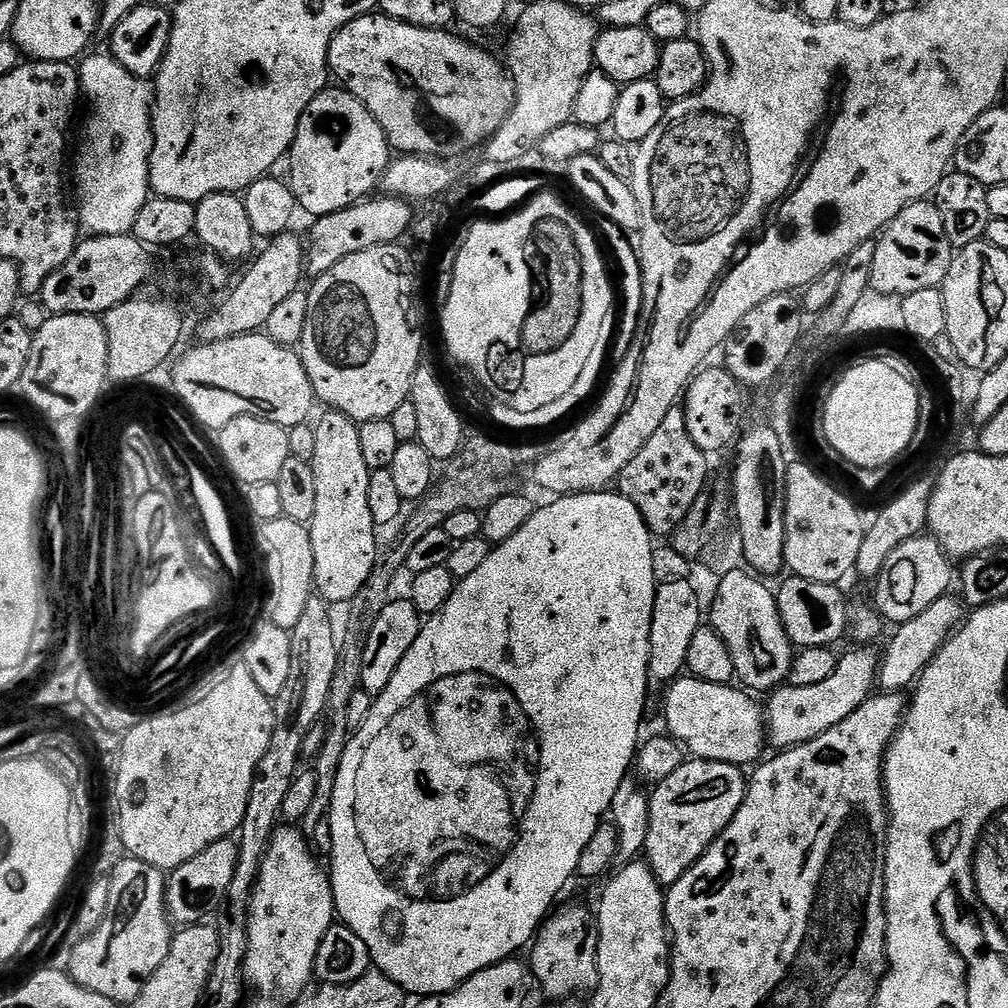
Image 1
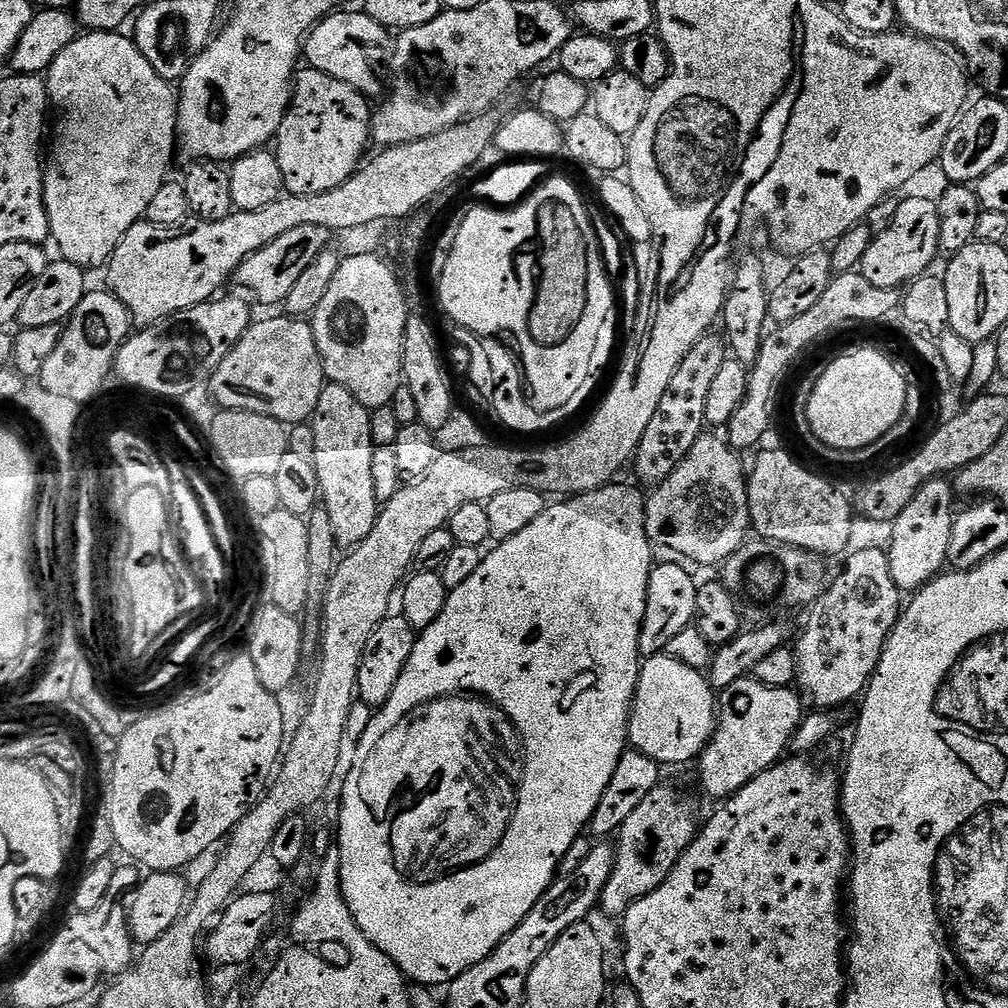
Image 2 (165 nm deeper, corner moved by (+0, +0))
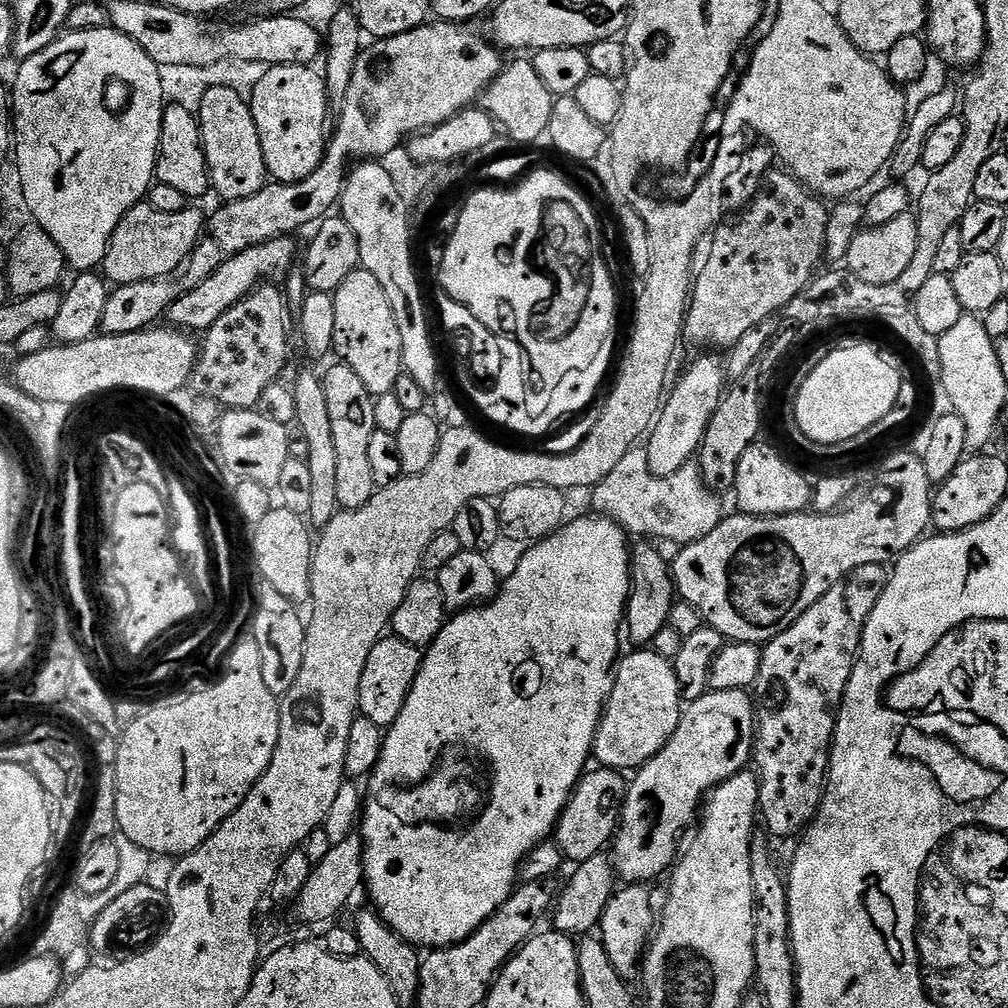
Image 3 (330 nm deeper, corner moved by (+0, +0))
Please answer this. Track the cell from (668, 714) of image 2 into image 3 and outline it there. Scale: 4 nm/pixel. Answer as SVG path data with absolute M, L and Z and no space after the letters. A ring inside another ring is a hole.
M655 650L632 651L636 652L619 661L614 673L616 681L596 731L595 763L617 770L635 770L654 758L654 754L658 754L674 734L682 711L673 661L662 658Z

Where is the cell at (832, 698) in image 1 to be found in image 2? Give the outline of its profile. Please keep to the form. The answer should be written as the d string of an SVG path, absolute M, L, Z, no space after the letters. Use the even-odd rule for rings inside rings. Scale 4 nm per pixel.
M754 678L735 680L726 686L718 696L716 729L698 757L700 784L705 794L723 802L758 774L779 764L789 751L796 727L806 715L803 703L799 691L762 686Z

